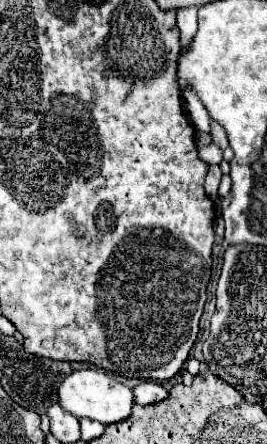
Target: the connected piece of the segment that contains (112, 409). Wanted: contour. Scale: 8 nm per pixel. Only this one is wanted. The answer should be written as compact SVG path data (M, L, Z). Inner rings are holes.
M101 369L73 371L71 375L65 377L61 387L57 389L57 395L59 395L61 409L65 409L67 413L71 413L79 419L83 419L83 417L95 419L95 421L101 421L105 425L123 421L125 417L129 417L131 407L133 407L131 389L127 385L123 385L119 379L116 379L115 374L101 371Z

